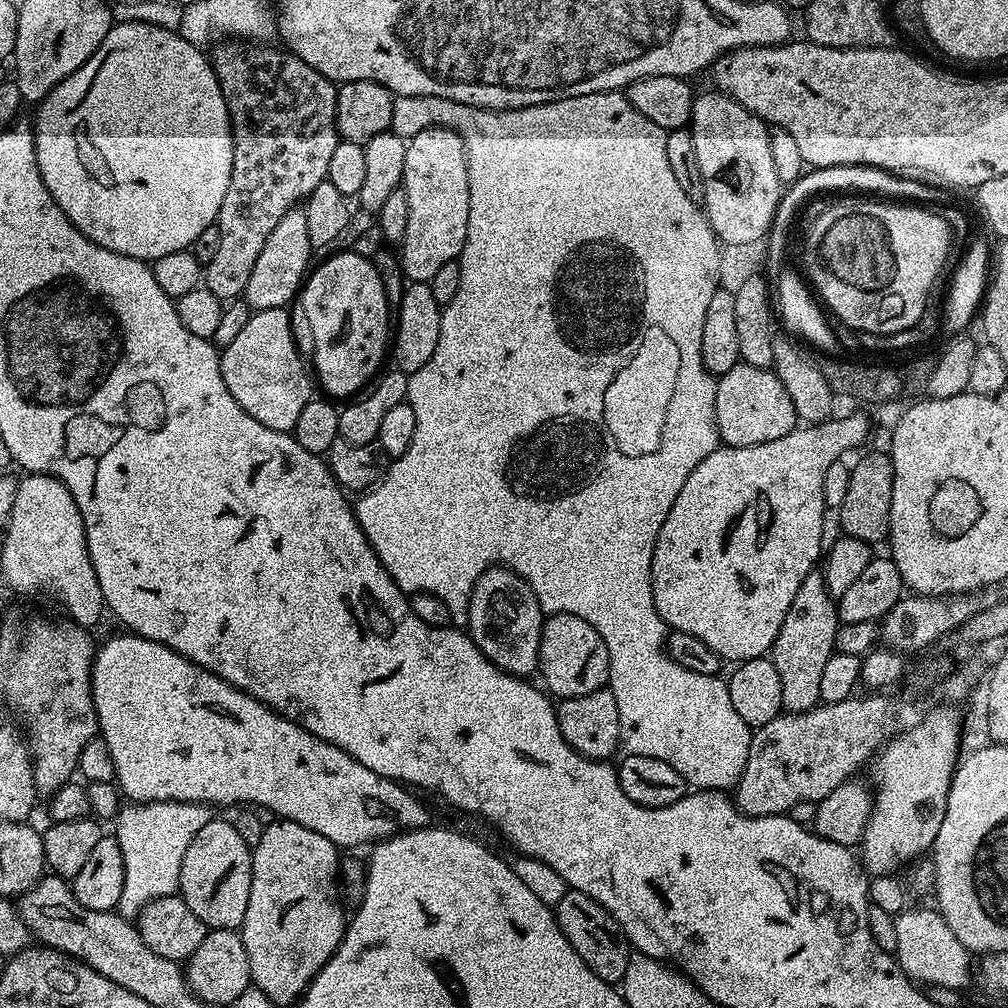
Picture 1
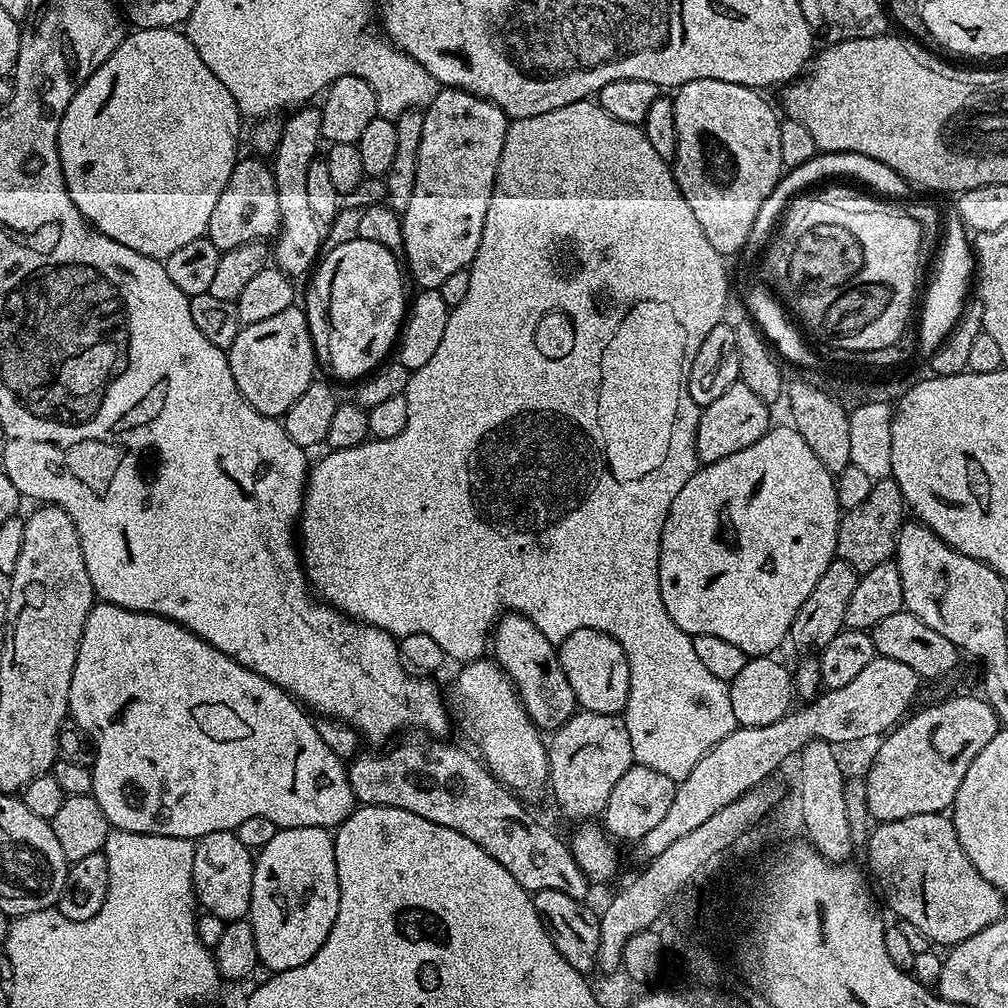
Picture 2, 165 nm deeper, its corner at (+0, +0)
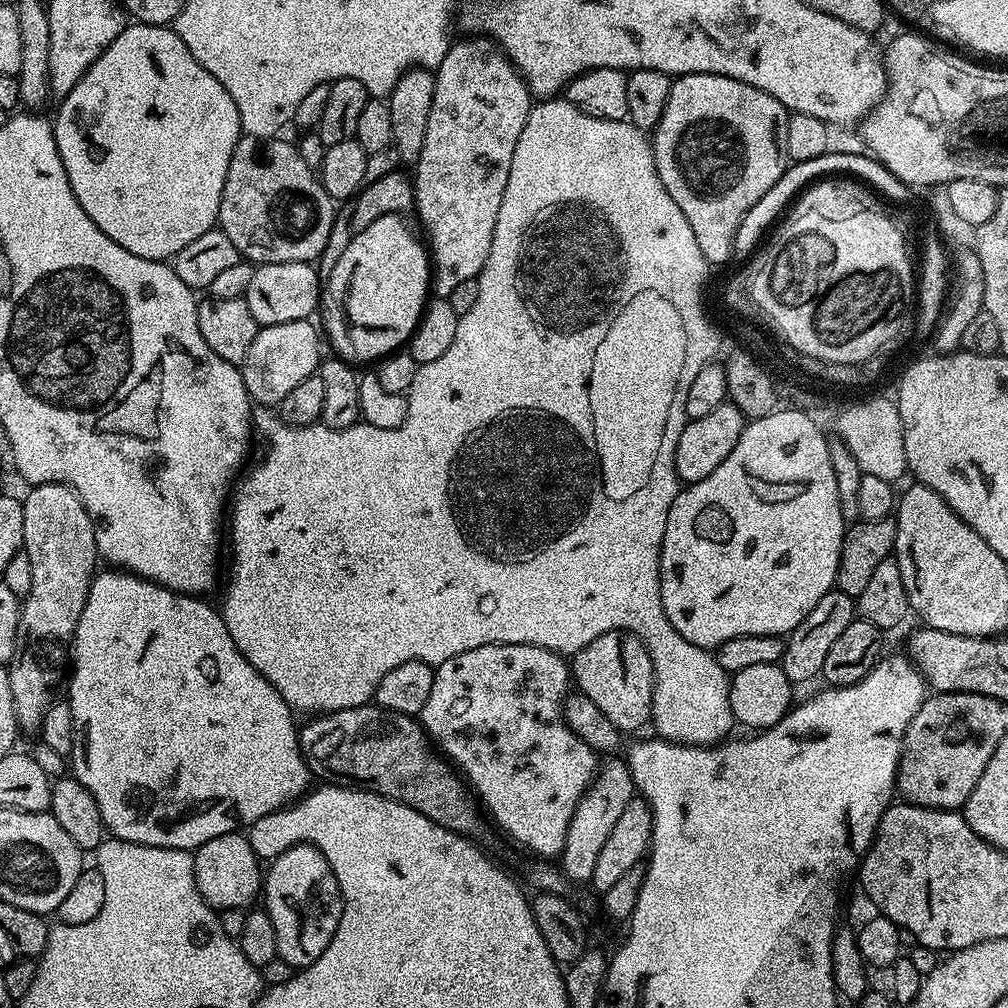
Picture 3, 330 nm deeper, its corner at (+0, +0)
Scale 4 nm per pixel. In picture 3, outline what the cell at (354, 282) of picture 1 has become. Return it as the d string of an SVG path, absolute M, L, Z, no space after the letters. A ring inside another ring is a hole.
M400 214L383 216L378 218L378 222L370 222L366 230L355 233L350 246L346 246L342 258L338 258L334 270L323 281L322 332L327 343L328 340L332 343L332 348L336 351L333 353L341 360L355 362L357 365L364 364L367 360L379 362L385 356L403 349L420 325L420 317L424 315L430 299L430 252L422 243L421 237L416 237L408 229L404 220L407 219Z

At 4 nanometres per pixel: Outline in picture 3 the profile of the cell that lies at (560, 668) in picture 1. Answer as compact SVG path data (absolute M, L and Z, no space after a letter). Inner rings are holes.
M607 632L575 653L574 682L585 696L621 733L636 732L652 718L652 695L656 689L656 665L648 645L633 632Z

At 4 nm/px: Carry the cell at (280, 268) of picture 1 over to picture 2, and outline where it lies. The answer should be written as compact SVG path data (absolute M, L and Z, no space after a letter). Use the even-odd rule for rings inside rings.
M312 106L297 107L291 113L293 116L283 121L278 146L270 156L280 211L280 230L274 240L274 264L281 272L293 278L299 278L303 272L311 273L322 252L322 225L310 211L310 201L306 195L306 170L310 170L310 162L317 159L316 147L322 144L322 114L319 107L308 107Z

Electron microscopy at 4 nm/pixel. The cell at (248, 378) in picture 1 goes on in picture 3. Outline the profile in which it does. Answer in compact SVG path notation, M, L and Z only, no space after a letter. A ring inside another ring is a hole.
M307 319L265 324L257 331L254 346L250 346L250 354L242 365L244 385L249 397L257 405L279 406L282 398L286 398L286 394L290 394L290 390L294 390L298 382L317 375L322 359L322 336L317 325L315 328L312 323L311 319Z

